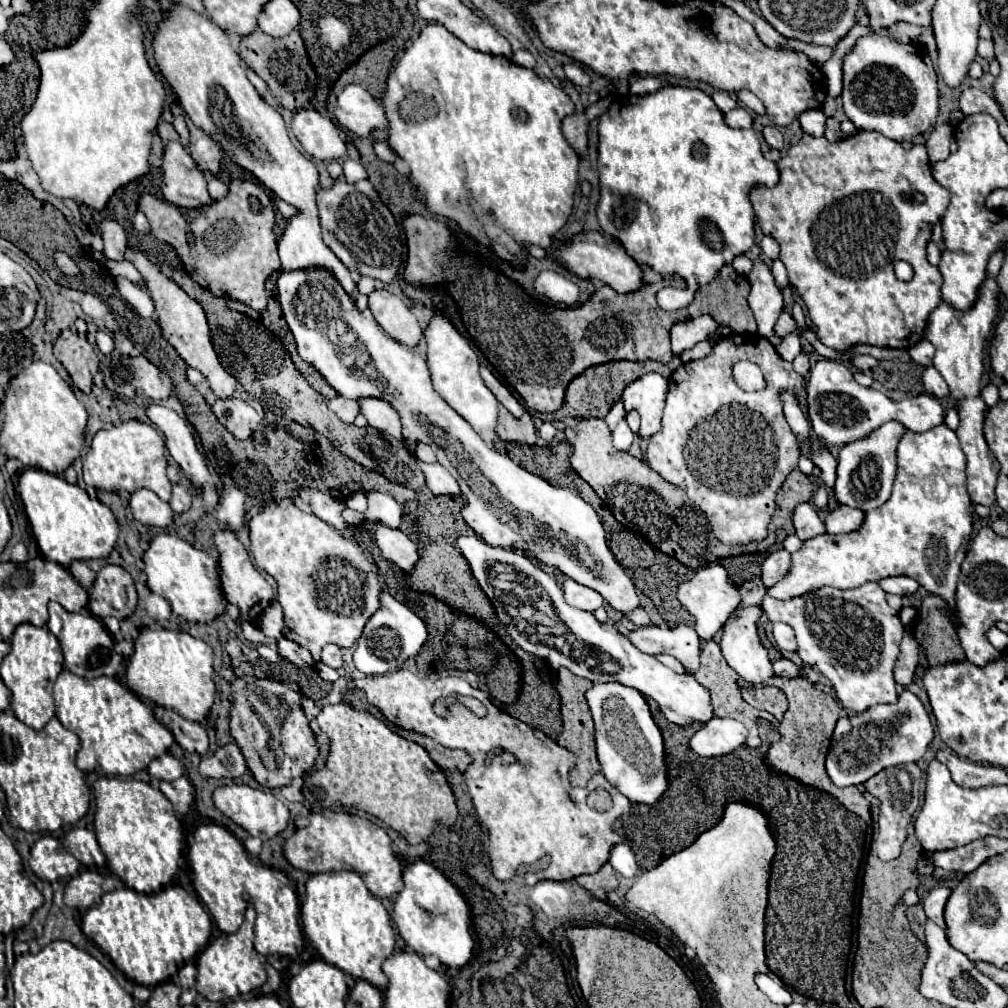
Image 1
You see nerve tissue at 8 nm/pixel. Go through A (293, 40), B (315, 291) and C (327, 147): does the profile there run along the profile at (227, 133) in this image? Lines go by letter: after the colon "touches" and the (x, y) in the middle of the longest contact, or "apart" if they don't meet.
A: touches (240, 59)
B: touches (321, 268)
C: touches (300, 147)

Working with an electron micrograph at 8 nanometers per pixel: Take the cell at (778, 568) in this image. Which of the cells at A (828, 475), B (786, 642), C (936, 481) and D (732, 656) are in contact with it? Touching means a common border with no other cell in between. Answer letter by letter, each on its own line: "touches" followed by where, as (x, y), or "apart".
A: apart
B: apart
C: touches (784, 575)
D: apart

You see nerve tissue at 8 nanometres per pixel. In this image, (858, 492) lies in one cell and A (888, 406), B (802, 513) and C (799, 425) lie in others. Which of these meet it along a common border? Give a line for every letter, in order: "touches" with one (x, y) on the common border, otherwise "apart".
A: touches (876, 429)
B: apart
C: apart

